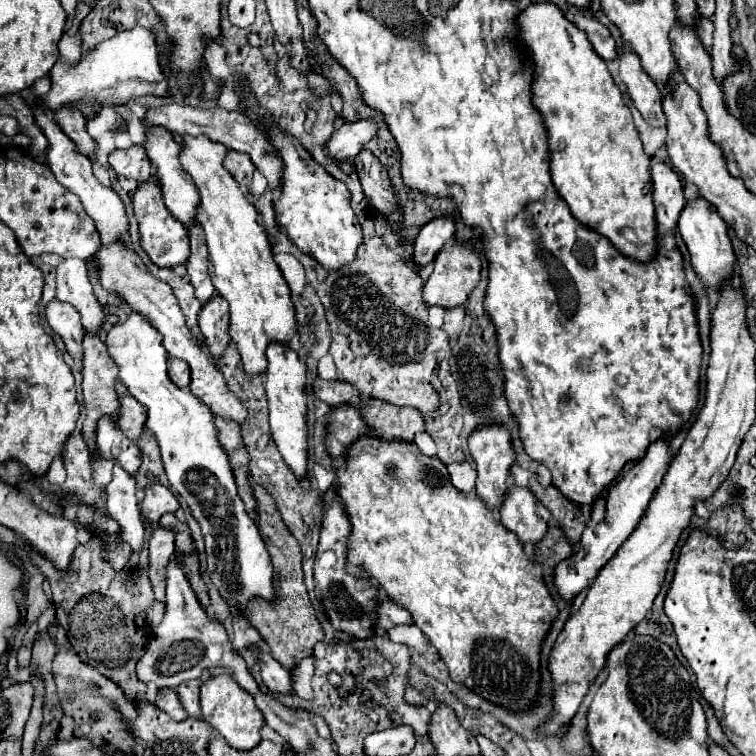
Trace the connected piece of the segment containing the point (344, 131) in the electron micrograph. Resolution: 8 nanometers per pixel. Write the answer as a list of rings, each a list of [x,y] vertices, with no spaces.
[[[357,121],[357,123],[341,123],[335,133],[327,139],[325,151],[335,161],[345,161],[355,157],[367,141],[375,137],[377,125],[371,121]]]

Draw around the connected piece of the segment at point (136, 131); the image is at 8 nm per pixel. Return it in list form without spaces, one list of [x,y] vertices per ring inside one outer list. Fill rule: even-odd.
[[[123,105],[121,115],[123,115],[123,119],[125,119],[125,125],[127,125],[127,131],[129,131],[129,135],[131,135],[131,141],[133,141],[133,143],[141,143],[141,141],[145,139],[145,129],[143,129],[143,125],[141,125],[141,119],[139,119],[137,115],[133,115],[133,111],[131,111],[129,105]]]

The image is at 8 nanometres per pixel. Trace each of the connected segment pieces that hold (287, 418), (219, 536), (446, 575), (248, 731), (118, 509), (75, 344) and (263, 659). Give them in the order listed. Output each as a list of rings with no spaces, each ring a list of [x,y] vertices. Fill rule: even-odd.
[[[269,343],[267,347],[267,361],[269,367],[265,371],[265,395],[269,403],[269,425],[271,425],[271,437],[283,455],[285,463],[295,471],[295,475],[301,479],[307,473],[307,427],[305,427],[305,413],[307,413],[307,401],[305,401],[305,373],[307,367],[299,359],[297,351],[283,343]]]
[[[131,311],[123,323],[111,325],[105,337],[107,351],[115,365],[119,367],[119,379],[125,383],[129,393],[147,409],[147,427],[155,433],[157,443],[161,447],[163,465],[169,483],[175,487],[175,491],[187,501],[193,517],[199,521],[203,535],[205,535],[205,549],[207,549],[207,569],[211,571],[211,581],[219,589],[219,593],[227,599],[227,603],[233,607],[239,607],[245,611],[245,603],[251,597],[263,597],[273,599],[273,567],[269,553],[263,545],[263,539],[257,531],[257,525],[249,519],[243,501],[237,495],[235,479],[229,467],[229,459],[225,449],[217,441],[217,429],[213,425],[213,413],[211,409],[201,403],[193,393],[179,389],[171,383],[167,375],[167,351],[163,349],[159,331],[141,315]]]
[[[363,435],[353,445],[349,445],[343,459],[345,459],[345,467],[335,469],[335,479],[337,479],[335,493],[339,495],[347,515],[351,519],[351,535],[349,535],[349,547],[347,547],[347,571],[357,577],[361,573],[367,573],[369,579],[379,587],[381,593],[391,597],[391,601],[395,605],[407,609],[413,615],[415,625],[427,635],[431,645],[439,651],[441,659],[449,667],[453,681],[467,685],[471,691],[485,697],[487,701],[493,701],[497,705],[505,705],[511,711],[521,711],[527,705],[531,705],[531,701],[535,701],[537,683],[539,683],[539,649],[541,649],[541,643],[543,643],[553,619],[557,617],[557,605],[555,605],[555,601],[541,577],[541,565],[531,563],[527,559],[519,537],[515,533],[507,531],[501,523],[497,523],[493,519],[493,513],[481,503],[481,499],[475,497],[475,493],[461,493],[459,489],[453,487],[447,467],[441,463],[439,457],[423,455],[415,443],[399,441],[399,439],[385,441],[379,437]]]
[[[217,675],[201,685],[201,713],[203,719],[235,749],[253,749],[261,741],[259,729],[265,723],[263,715],[253,697],[243,691],[231,675]]]
[[[119,465],[113,467],[113,481],[107,485],[107,511],[109,517],[119,523],[121,541],[131,547],[133,553],[145,549],[145,525],[139,509],[137,487],[133,475],[125,473]]]
[[[51,299],[47,309],[45,309],[45,317],[49,327],[61,335],[69,355],[75,361],[81,361],[81,339],[83,339],[83,325],[81,325],[81,317],[75,311],[73,305],[61,303],[57,299]]]
[[[259,651],[257,653],[259,659],[259,667],[261,667],[261,677],[263,683],[271,689],[271,691],[291,691],[291,679],[289,679],[289,671],[283,669],[283,665],[279,665],[269,651]]]

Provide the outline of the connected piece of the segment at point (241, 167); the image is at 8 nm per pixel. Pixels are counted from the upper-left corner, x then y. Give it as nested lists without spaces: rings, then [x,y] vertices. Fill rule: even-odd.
[[[229,151],[223,165],[227,167],[227,171],[237,179],[239,185],[249,187],[251,185],[251,177],[255,171],[255,165],[251,161],[251,157],[247,157],[245,153],[237,153],[237,151]]]

